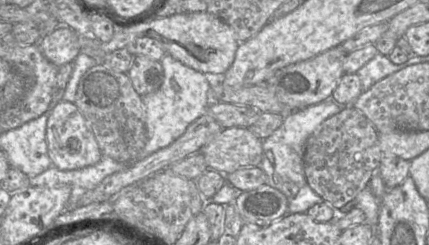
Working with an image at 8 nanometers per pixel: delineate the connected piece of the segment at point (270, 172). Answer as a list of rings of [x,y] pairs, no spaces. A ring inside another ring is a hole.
[[[326,99],[318,104],[293,111],[284,117],[281,126],[263,139],[263,156],[259,168],[267,176],[267,185],[281,191],[288,199],[288,214],[306,212],[310,207],[324,202],[308,185],[303,157],[308,138],[326,119],[342,111],[344,107]]]

